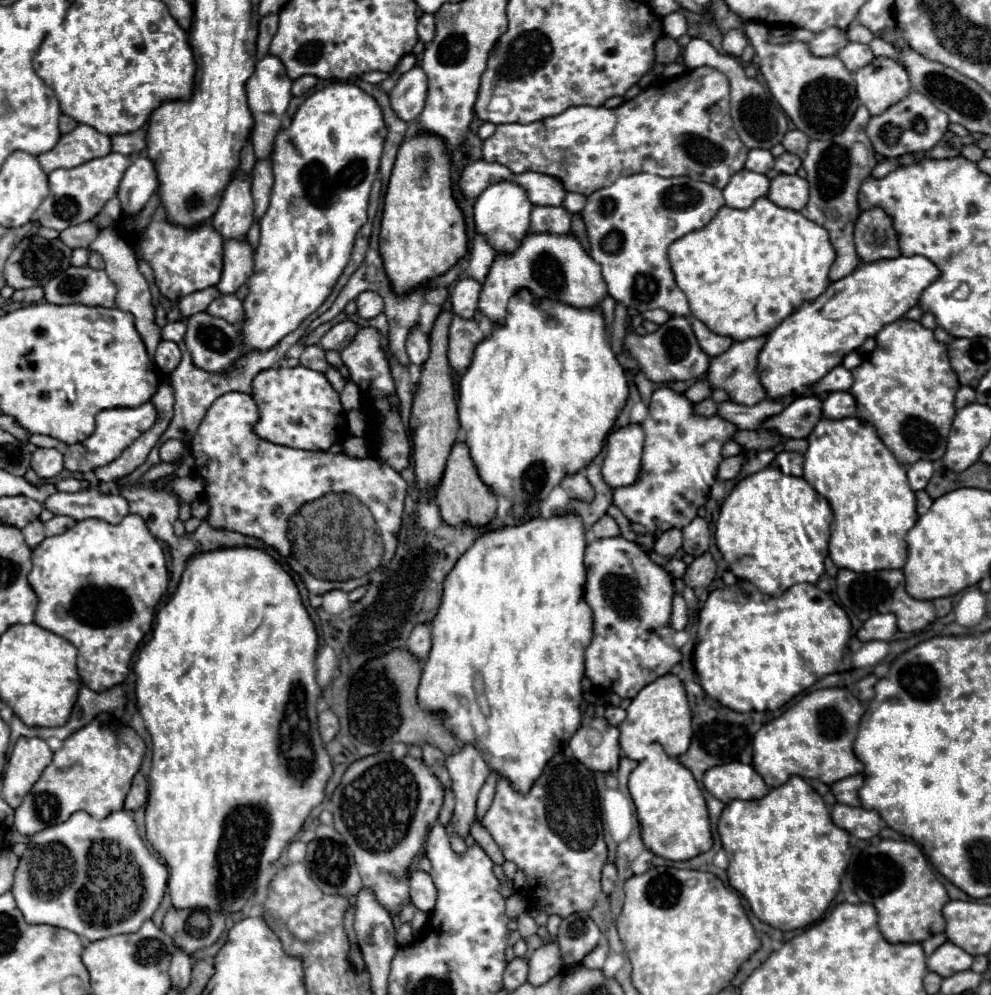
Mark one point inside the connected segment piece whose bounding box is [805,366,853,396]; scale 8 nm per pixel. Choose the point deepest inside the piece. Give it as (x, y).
(838, 379)

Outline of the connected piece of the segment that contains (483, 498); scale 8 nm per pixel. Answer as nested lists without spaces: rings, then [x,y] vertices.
[[[455,442],[451,454],[447,458],[447,468],[437,484],[437,504],[441,508],[441,518],[447,524],[461,526],[463,522],[469,524],[487,524],[495,516],[497,510],[497,496],[489,490],[489,486],[479,478],[477,468],[471,460],[469,448],[465,442]]]

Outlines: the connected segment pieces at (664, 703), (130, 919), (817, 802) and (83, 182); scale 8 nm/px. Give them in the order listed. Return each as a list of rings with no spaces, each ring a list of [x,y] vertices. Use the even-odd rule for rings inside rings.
[[[669,672],[665,676],[659,676],[645,688],[641,688],[641,692],[631,700],[627,708],[627,718],[621,722],[619,732],[621,732],[619,744],[625,756],[637,762],[643,758],[643,746],[655,740],[663,746],[663,750],[669,756],[679,756],[687,752],[693,732],[691,732],[691,710],[689,710],[687,694],[681,680]]]
[[[127,810],[109,814],[103,820],[87,812],[75,812],[67,822],[49,826],[29,838],[27,850],[17,866],[15,894],[17,906],[29,924],[49,924],[67,928],[85,940],[101,940],[115,934],[137,932],[159,908],[167,888],[167,866],[155,858],[141,840],[135,820]]]
[[[791,776],[759,800],[729,802],[719,818],[717,832],[729,856],[729,884],[749,900],[753,914],[773,928],[795,930],[817,922],[839,892],[839,876],[845,872],[851,854],[850,835],[831,822],[823,798],[801,776]]]
[[[111,152],[103,158],[89,160],[69,170],[53,170],[49,174],[49,196],[43,200],[43,204],[35,212],[35,220],[45,228],[53,228],[61,232],[69,226],[95,218],[99,210],[105,206],[105,202],[117,194],[117,186],[127,166],[129,166],[127,156]]]

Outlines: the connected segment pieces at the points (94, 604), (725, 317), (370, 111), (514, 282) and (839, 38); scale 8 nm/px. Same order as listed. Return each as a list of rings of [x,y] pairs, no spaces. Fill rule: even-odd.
[[[127,514],[123,522],[115,526],[95,518],[81,520],[69,528],[69,532],[45,538],[33,548],[33,570],[29,572],[29,584],[39,598],[35,622],[77,648],[81,682],[95,692],[103,692],[127,678],[131,656],[153,624],[153,608],[165,594],[167,582],[169,572],[163,548],[137,514]]]
[[[747,168],[739,170],[723,188],[727,206],[723,206],[705,228],[689,232],[669,246],[669,262],[675,282],[685,292],[691,314],[699,318],[711,332],[729,336],[733,340],[747,340],[773,332],[773,328],[777,328],[803,302],[815,300],[819,294],[823,294],[829,284],[829,268],[835,260],[835,250],[829,242],[827,230],[807,220],[797,210],[773,204],[769,198],[765,198],[767,192],[769,178],[765,174],[751,172]]]
[[[333,82],[311,94],[293,116],[291,126],[279,130],[273,150],[275,184],[271,190],[269,208],[261,218],[261,238],[255,250],[255,270],[247,280],[249,294],[243,300],[243,322],[237,330],[237,326],[207,312],[197,312],[187,318],[185,344],[199,368],[205,368],[207,372],[225,372],[243,358],[245,348],[263,352],[273,348],[327,300],[351,258],[357,232],[367,220],[367,200],[371,184],[377,178],[385,136],[387,124],[377,100],[363,92],[357,84],[345,82]]]
[[[527,232],[515,252],[499,252],[489,268],[487,278],[483,280],[483,290],[479,298],[481,314],[487,316],[493,324],[499,324],[505,316],[509,296],[513,296],[521,288],[529,288],[537,298],[561,300],[577,308],[595,308],[607,294],[599,264],[587,254],[573,232]]]
[[[829,28],[829,30],[821,32],[821,34],[817,34],[817,36],[809,42],[809,46],[811,46],[811,52],[813,52],[815,56],[833,56],[833,54],[837,54],[847,42],[849,42],[849,40],[847,40],[847,34],[845,34],[843,30],[839,30],[839,28]]]

